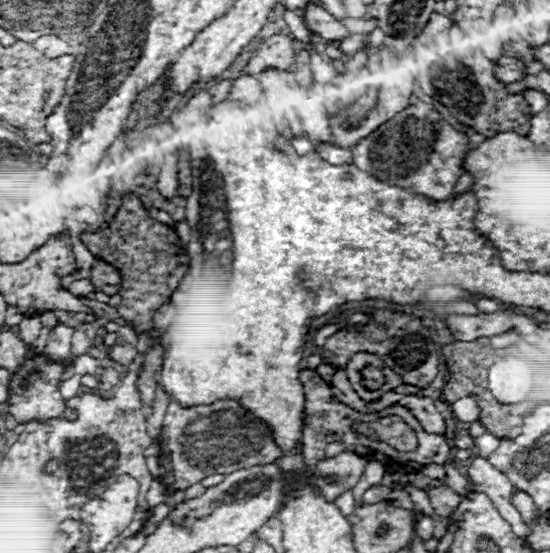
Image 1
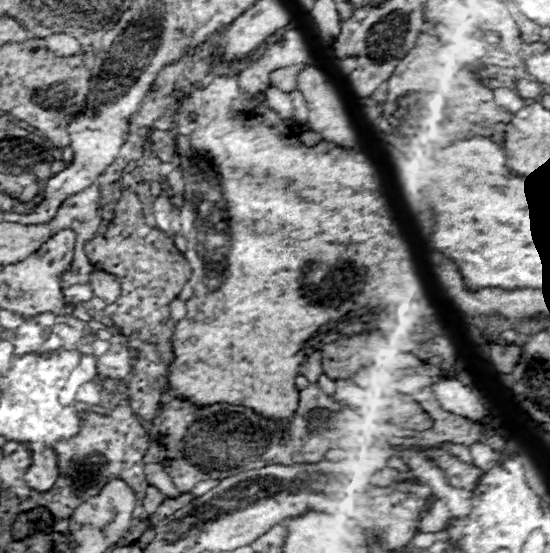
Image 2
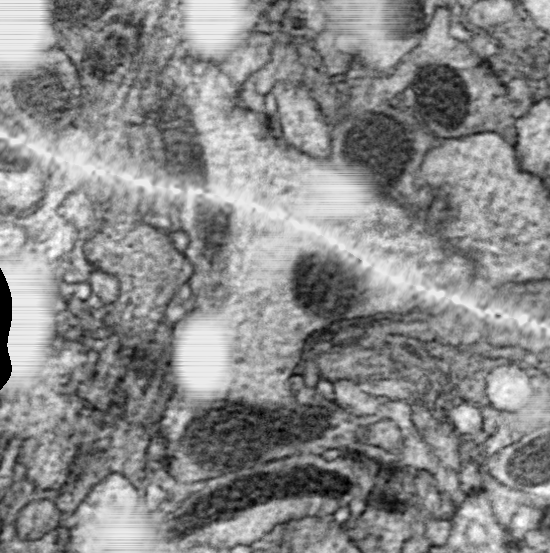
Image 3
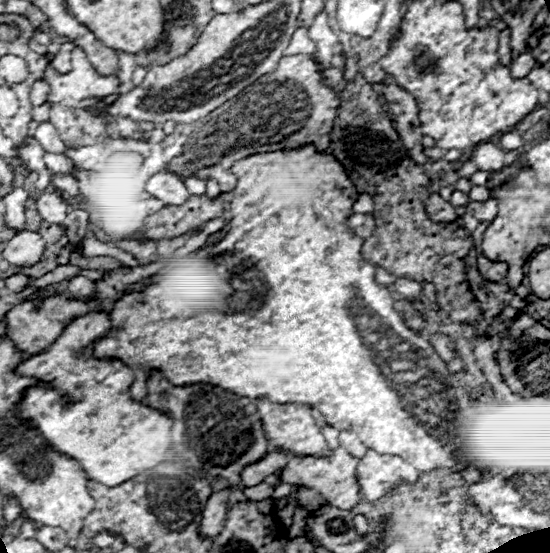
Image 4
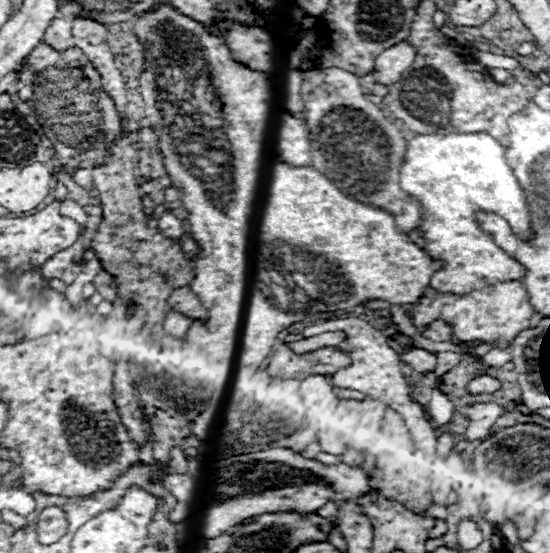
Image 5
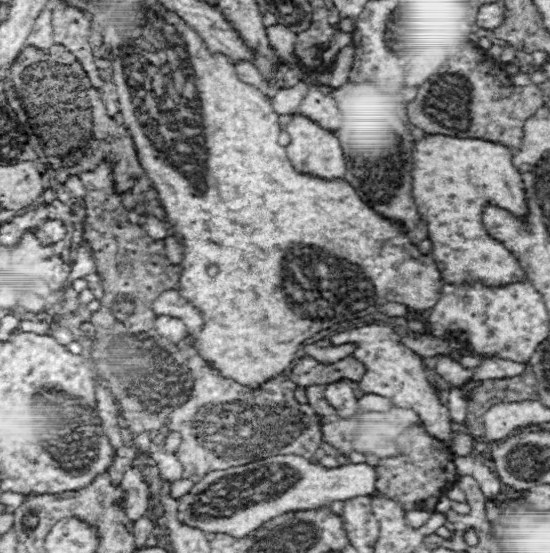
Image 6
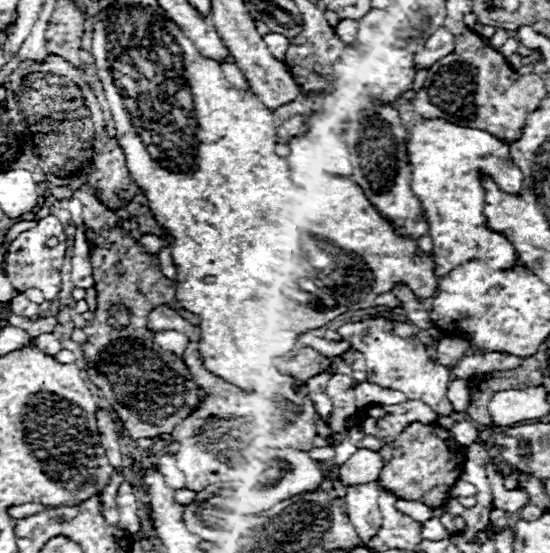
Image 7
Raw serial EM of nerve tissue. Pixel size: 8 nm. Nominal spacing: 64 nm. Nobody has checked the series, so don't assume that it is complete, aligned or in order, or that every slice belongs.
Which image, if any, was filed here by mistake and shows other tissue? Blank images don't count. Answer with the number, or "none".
none

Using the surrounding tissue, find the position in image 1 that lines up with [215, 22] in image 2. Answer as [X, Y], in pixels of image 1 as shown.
[189, 28]

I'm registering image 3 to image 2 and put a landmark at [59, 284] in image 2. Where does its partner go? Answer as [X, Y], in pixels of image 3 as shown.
[57, 283]

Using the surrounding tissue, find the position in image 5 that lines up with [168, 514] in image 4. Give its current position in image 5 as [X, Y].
[435, 84]

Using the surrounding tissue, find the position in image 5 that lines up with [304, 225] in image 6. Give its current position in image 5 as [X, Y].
[272, 218]

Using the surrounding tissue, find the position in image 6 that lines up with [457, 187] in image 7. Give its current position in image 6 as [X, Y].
[453, 197]

